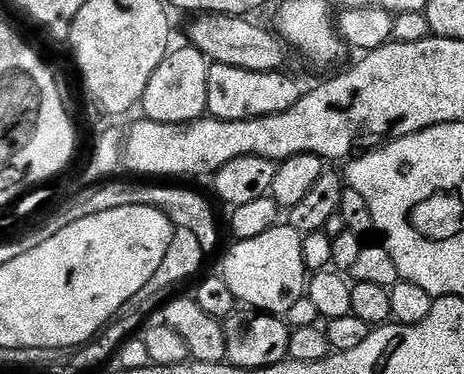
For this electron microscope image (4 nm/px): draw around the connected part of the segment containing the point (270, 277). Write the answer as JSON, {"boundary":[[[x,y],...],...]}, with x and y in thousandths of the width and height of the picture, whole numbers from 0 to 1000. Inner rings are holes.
{"boundary":[[[603,596],[586,602],[580,618],[554,628],[554,639],[506,644],[500,666],[481,687],[476,735],[502,778],[509,807],[524,805],[534,829],[616,842],[623,821],[657,789],[666,722],[649,682],[649,650],[655,626],[638,618],[629,602]]]}

